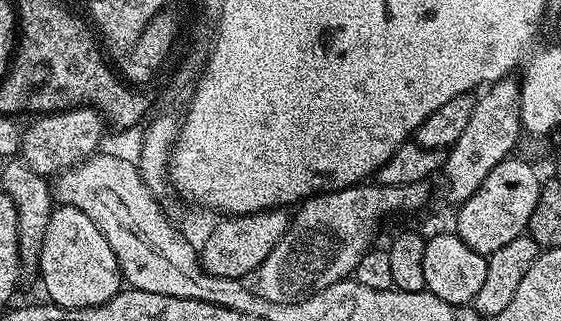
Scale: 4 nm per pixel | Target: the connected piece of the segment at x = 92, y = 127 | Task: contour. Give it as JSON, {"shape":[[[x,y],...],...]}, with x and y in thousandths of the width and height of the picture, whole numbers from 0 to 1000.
{"shape":[[[119,340],[114,352],[78,352],[64,361],[41,417],[39,498],[59,533],[78,545],[103,545],[114,526],[132,526],[157,489],[178,474],[187,380],[169,340]]]}

